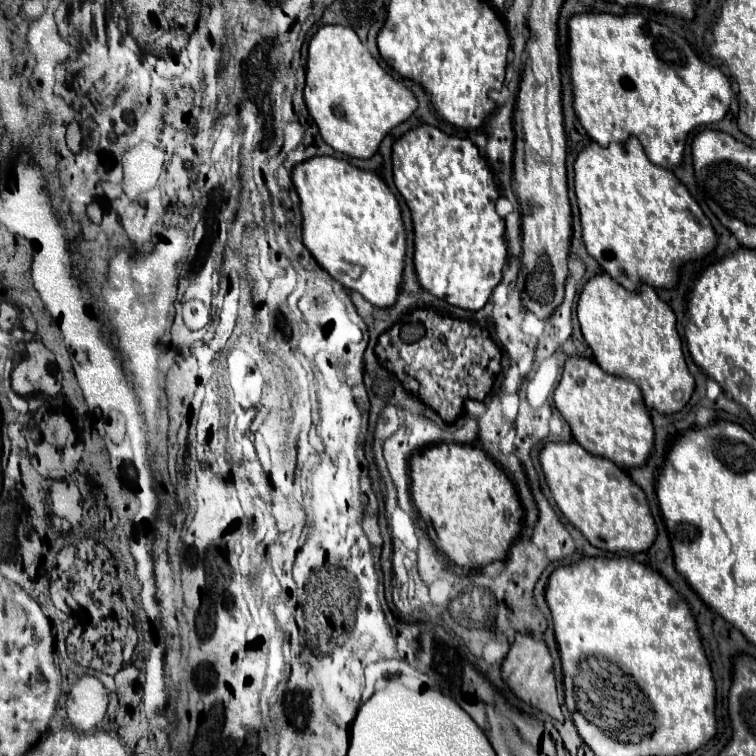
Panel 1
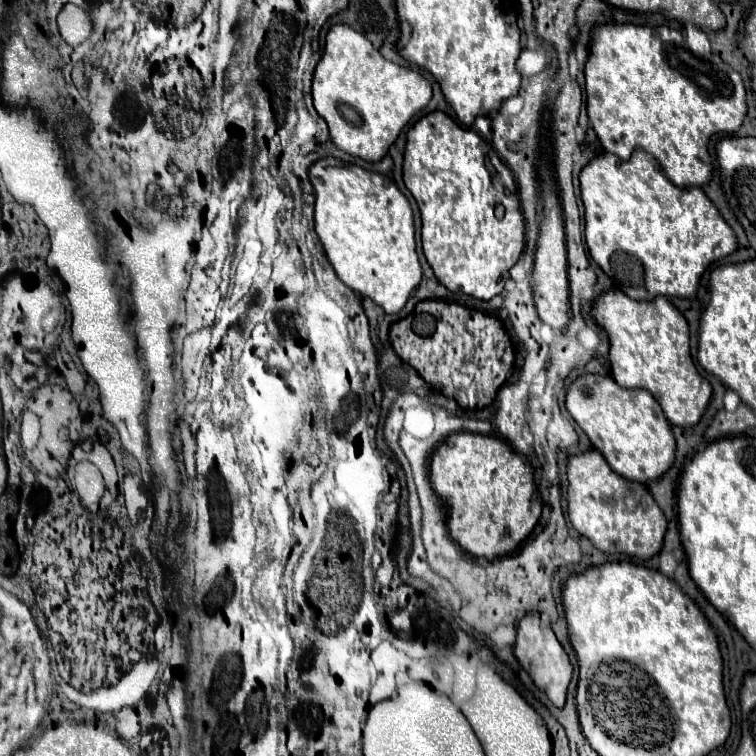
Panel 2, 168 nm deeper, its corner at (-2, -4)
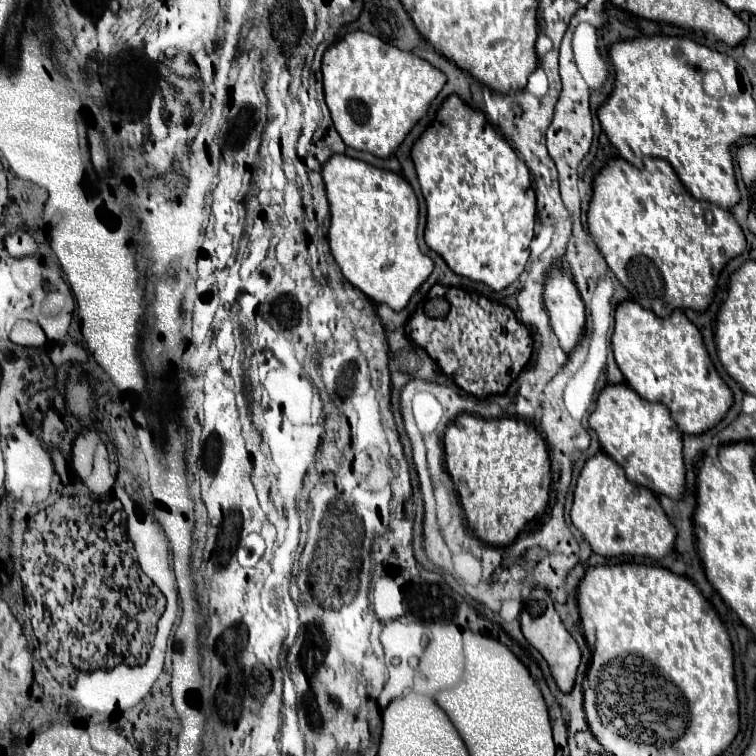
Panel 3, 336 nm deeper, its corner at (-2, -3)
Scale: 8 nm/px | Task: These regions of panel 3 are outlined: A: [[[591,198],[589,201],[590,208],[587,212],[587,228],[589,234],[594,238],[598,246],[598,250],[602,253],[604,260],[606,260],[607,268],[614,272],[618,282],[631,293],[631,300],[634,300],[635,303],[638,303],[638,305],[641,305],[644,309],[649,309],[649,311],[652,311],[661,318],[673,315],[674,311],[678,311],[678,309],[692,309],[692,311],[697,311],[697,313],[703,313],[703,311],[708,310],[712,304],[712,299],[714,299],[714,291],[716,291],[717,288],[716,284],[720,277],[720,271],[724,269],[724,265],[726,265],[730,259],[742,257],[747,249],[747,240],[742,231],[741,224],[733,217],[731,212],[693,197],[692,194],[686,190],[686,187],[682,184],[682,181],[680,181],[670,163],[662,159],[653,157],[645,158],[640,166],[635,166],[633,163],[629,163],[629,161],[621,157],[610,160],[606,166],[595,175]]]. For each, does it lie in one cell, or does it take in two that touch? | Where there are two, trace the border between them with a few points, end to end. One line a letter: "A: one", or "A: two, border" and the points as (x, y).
A: one

